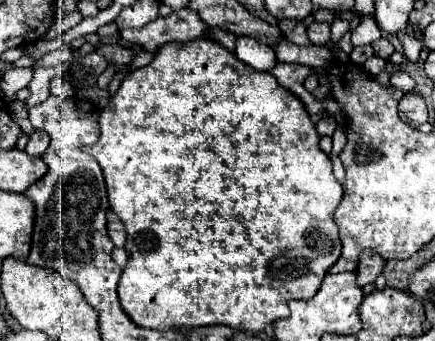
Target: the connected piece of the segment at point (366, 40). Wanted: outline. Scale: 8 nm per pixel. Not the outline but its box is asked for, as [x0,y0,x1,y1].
[351,16,380,47]

